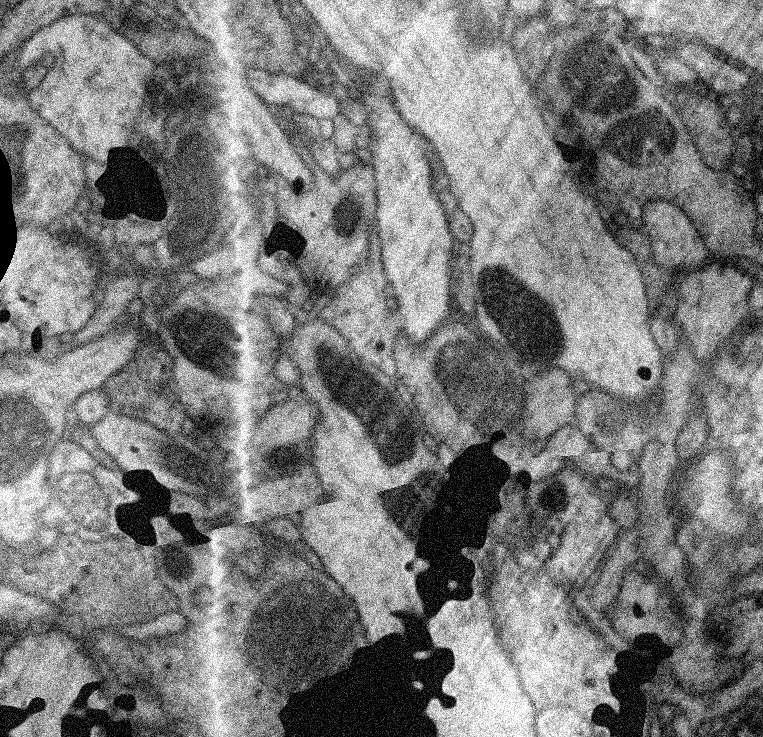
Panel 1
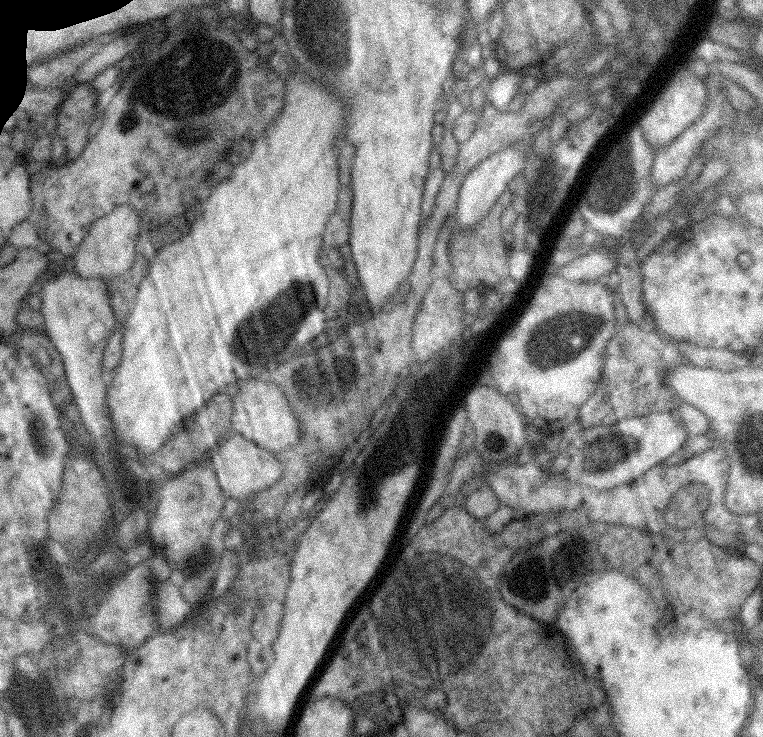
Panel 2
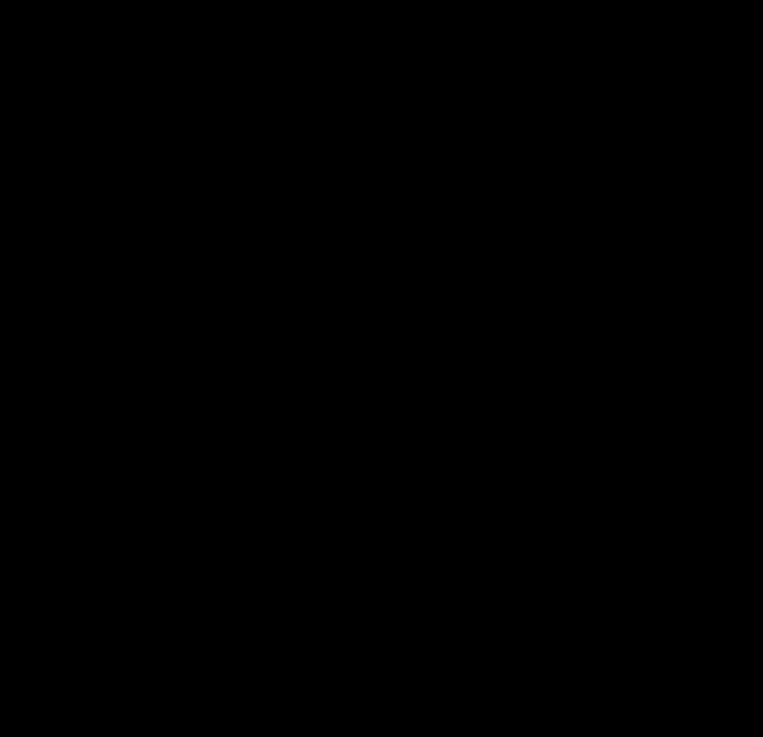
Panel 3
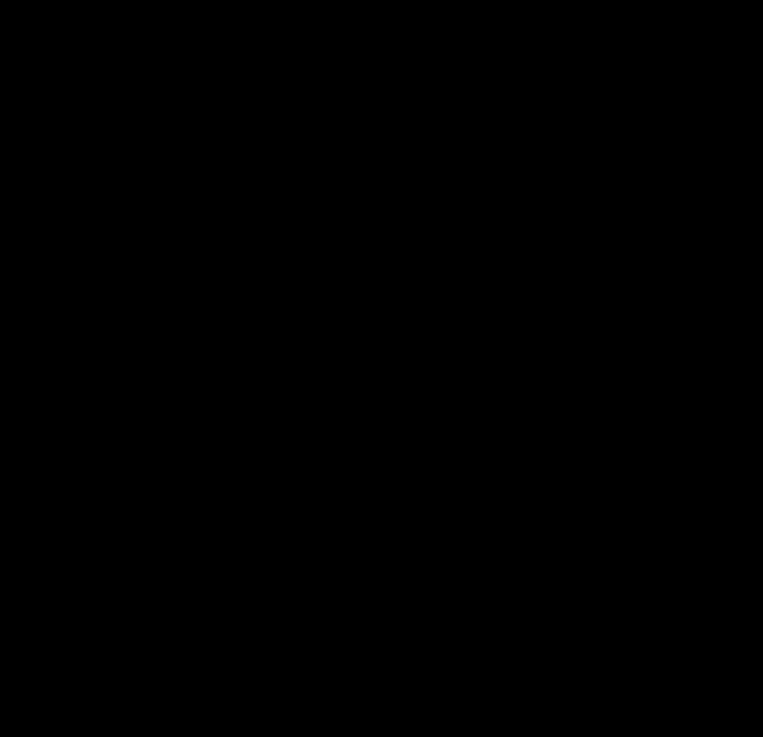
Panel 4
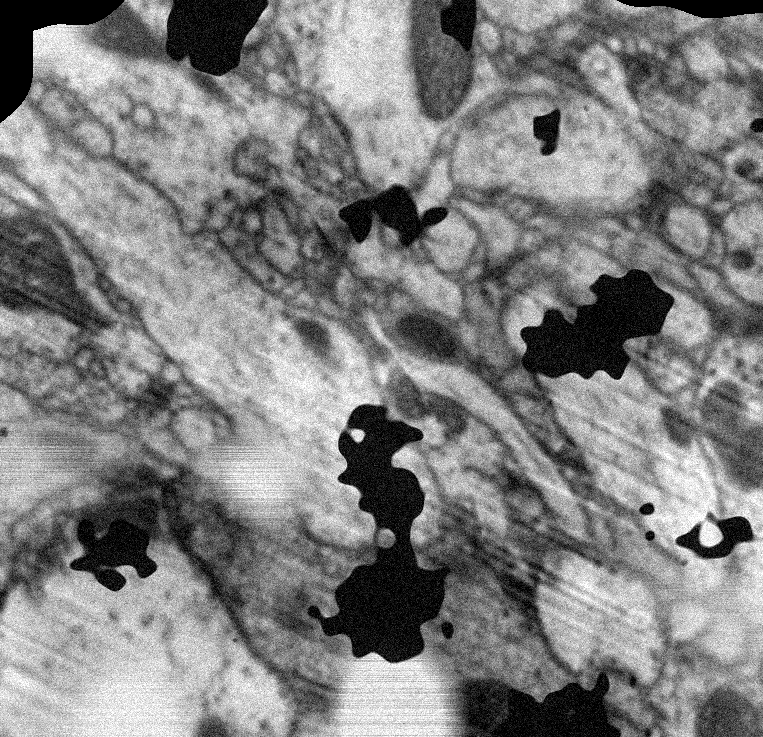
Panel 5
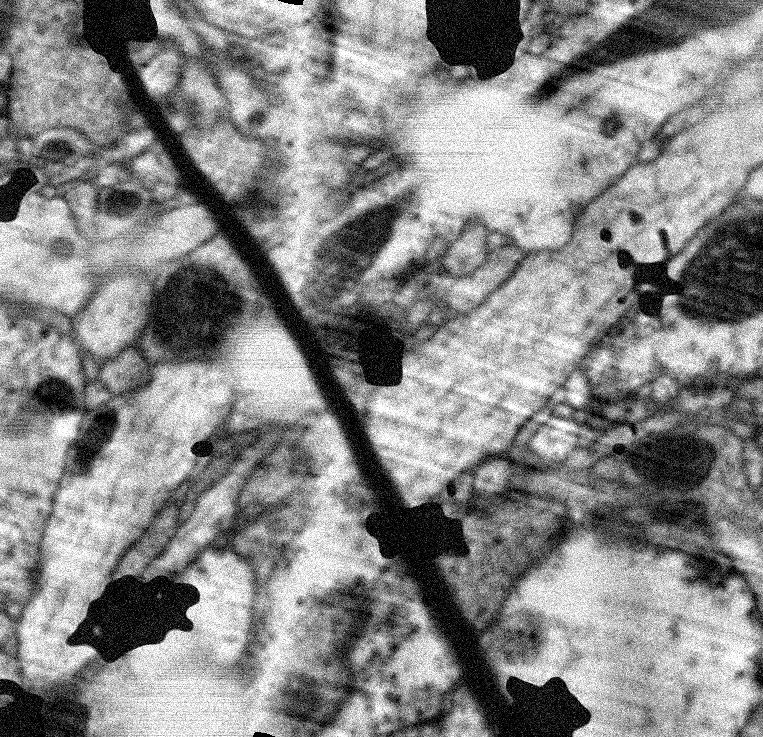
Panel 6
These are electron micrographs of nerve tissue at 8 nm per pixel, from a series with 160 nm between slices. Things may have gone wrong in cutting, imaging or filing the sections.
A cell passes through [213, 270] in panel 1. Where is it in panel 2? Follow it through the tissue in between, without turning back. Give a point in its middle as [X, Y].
[596, 266]

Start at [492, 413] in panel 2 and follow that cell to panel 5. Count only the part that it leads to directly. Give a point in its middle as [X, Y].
[193, 428]

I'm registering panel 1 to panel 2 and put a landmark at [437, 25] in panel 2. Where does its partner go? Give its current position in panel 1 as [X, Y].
[347, 31]

